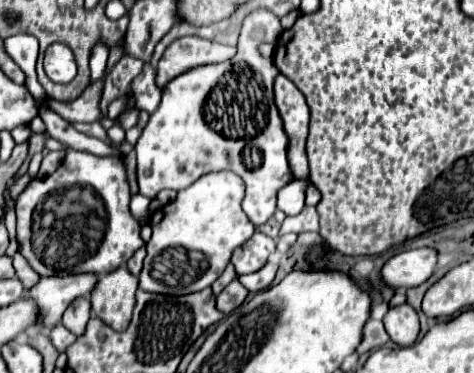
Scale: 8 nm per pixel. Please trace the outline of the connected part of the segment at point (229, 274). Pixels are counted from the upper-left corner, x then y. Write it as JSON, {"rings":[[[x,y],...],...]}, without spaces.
{"rings":[[[228,263],[228,267],[224,269],[224,273],[212,283],[212,291],[214,291],[214,295],[220,295],[220,291],[222,291],[232,279],[236,279],[236,271],[234,271],[234,265]]]}

